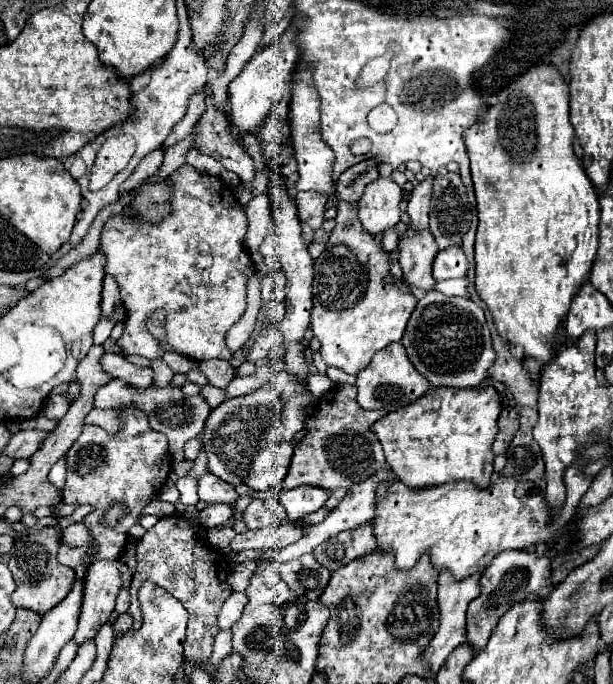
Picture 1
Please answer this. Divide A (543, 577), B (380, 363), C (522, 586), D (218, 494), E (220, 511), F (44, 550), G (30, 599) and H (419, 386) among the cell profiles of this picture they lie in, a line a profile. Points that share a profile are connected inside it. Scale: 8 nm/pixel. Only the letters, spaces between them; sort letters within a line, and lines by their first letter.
A C
B H
D
E
F G

